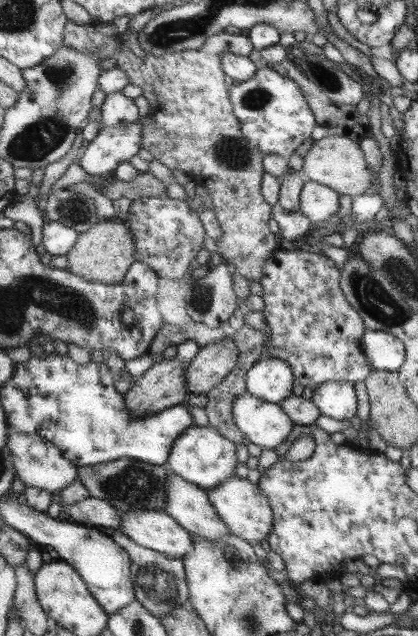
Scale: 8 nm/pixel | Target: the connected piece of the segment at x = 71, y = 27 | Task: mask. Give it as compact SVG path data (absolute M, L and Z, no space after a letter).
M68 21L65 27L64 41L62 46L72 48L73 50L82 52L83 54L96 54L98 58L114 58L116 60L115 67L120 68L125 73L128 84L133 84L133 86L139 86L139 88L141 88L141 96L148 102L150 108L147 116L145 116L148 117L148 122L150 123L143 122L143 119L145 118L140 119L141 148L149 152L153 159L158 160L170 171L180 170L181 172L190 172L196 185L203 187L207 191L207 195L211 199L213 205L212 212L216 217L219 224L219 230L221 230L222 233L222 235L219 237L219 241L215 241L215 244L217 245L216 253L218 253L225 262L231 264L243 278L246 278L249 282L257 281L262 274L263 264L266 263L267 258L271 257L271 250L277 246L275 236L273 236L273 234L269 232L269 228L267 228L267 220L269 220L269 216L271 216L270 204L267 204L265 198L262 197L261 184L263 175L265 174L265 170L262 168L263 154L254 144L251 144L250 141L243 136L238 119L236 116L233 116L234 112L231 112L231 104L229 104L230 94L227 94L227 88L225 88L225 84L223 84L223 72L221 72L222 64L220 60L220 56L222 56L224 52L230 52L231 54L235 54L237 56L248 57L249 52L253 50L253 47L247 35L240 35L237 32L229 34L221 31L220 33L208 36L204 39L205 42L203 42L198 49L181 50L181 52L169 52L162 55L153 55L151 52L145 52L143 58L139 58L135 56L135 54L131 53L126 45L123 45L122 47L119 46L118 35L106 35L105 33L99 32L99 29L93 25L93 23L79 25L73 23L72 21Z

